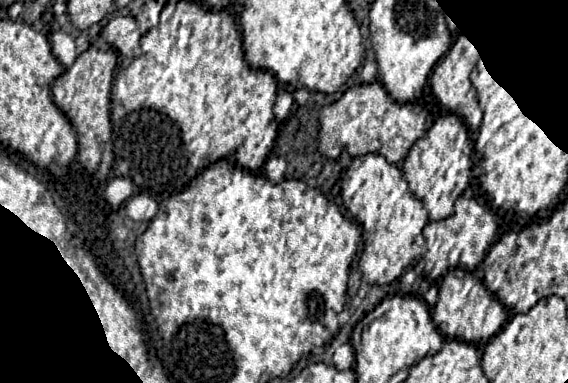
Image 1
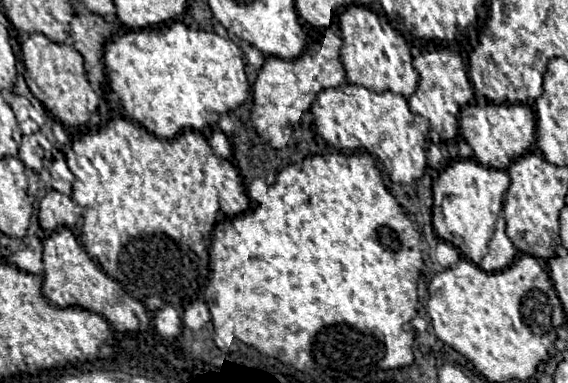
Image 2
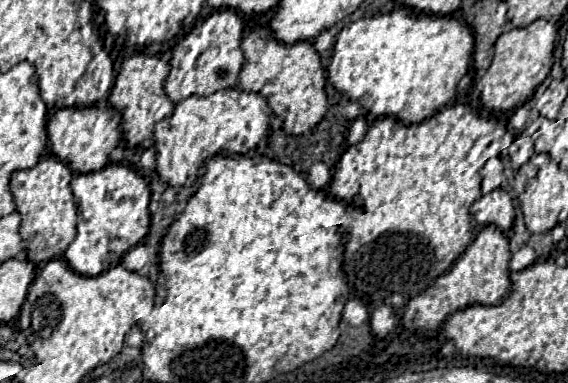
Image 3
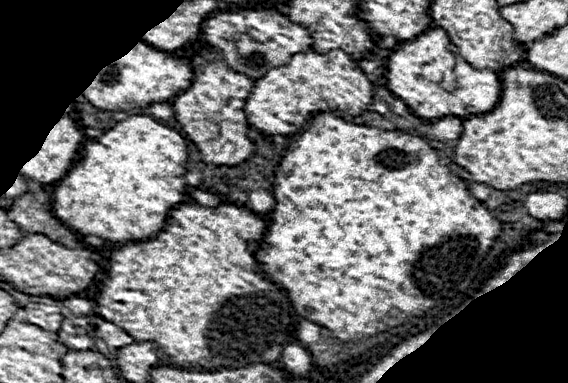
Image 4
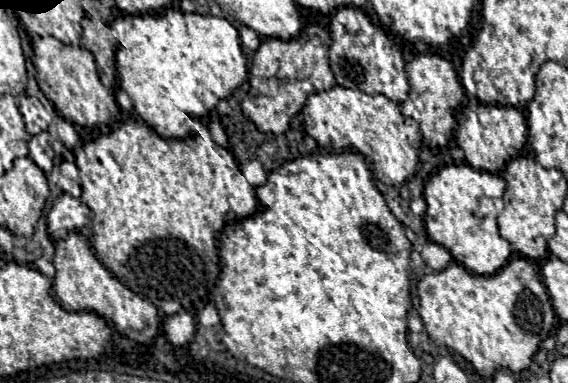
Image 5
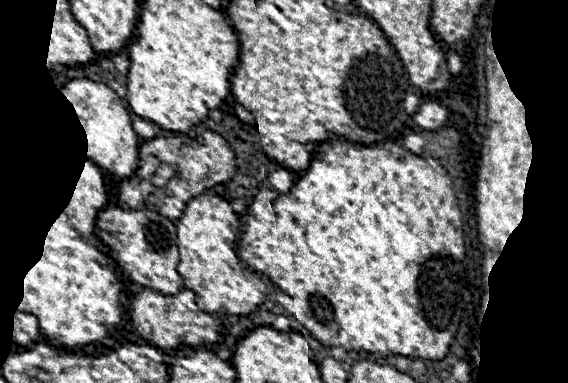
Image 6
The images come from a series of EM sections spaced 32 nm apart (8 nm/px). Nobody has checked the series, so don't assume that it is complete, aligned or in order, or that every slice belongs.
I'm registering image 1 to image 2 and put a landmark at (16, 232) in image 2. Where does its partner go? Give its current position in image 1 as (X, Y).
(77, 22)

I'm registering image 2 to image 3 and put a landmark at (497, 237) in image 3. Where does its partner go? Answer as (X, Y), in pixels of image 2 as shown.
(55, 240)

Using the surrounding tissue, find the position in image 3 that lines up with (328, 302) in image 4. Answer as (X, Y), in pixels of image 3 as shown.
(318, 306)

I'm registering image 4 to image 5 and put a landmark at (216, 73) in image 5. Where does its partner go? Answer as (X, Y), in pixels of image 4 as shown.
(163, 159)

